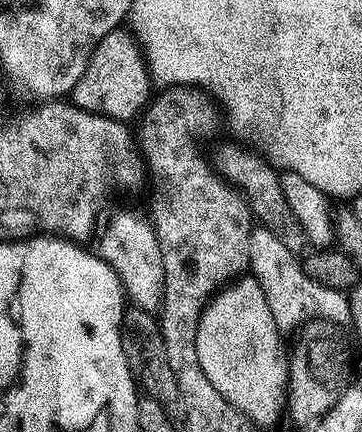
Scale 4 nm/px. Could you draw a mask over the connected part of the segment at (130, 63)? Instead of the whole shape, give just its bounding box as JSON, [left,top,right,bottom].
[69,31,153,123]

